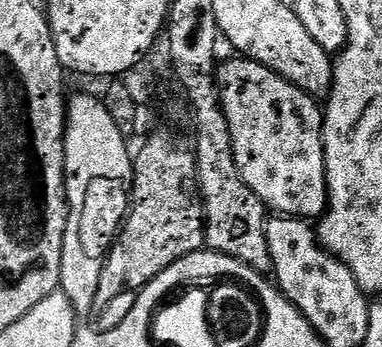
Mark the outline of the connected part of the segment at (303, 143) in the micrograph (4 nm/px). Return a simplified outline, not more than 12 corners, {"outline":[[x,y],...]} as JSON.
{"outline":[[244,56],[218,65],[241,179],[320,219],[323,110]]}

